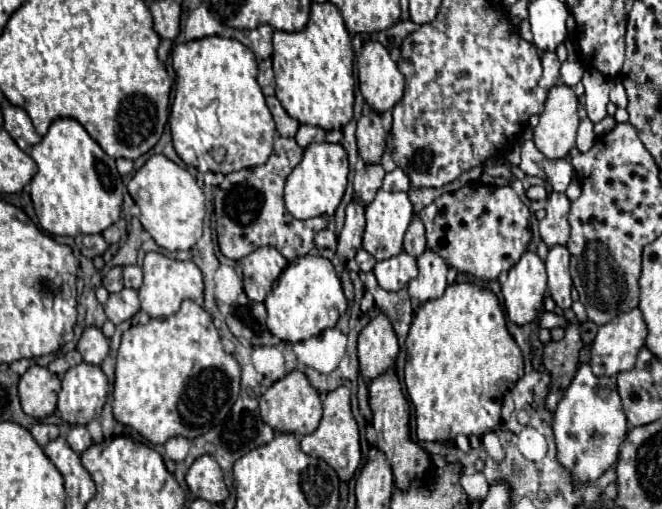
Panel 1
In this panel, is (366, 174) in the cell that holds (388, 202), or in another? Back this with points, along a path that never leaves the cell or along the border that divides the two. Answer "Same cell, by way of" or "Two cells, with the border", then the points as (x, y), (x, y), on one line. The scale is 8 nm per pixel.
Two cells, with the border (365, 208), (367, 207), (367, 205), (369, 205), (369, 203), (373, 202), (373, 199), (376, 197), (377, 191), (380, 188), (382, 188)

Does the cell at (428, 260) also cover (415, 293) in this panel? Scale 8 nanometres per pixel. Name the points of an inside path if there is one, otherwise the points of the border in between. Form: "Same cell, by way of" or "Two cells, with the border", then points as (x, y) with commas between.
Same cell, by way of (425, 267)

